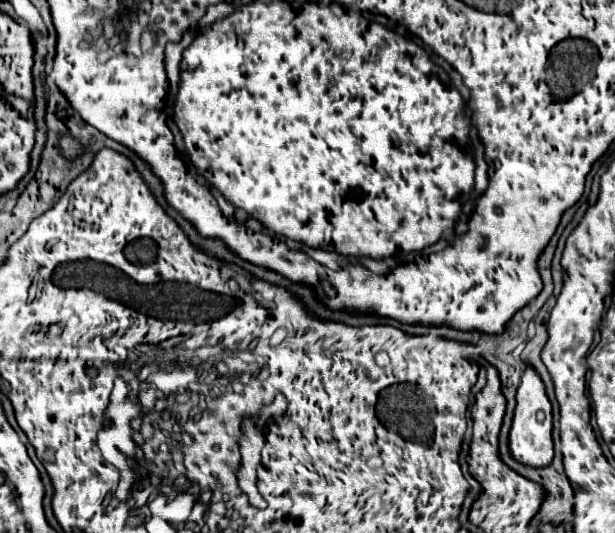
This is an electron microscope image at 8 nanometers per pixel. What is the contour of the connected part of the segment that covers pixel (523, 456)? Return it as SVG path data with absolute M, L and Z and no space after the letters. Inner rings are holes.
M525 366L523 370L523 380L517 388L517 408L515 408L515 416L513 416L513 426L511 426L511 434L509 434L509 446L511 446L511 454L515 460L535 466L535 468L543 468L553 460L553 408L551 402L547 398L545 386L539 378L539 372L533 366Z

